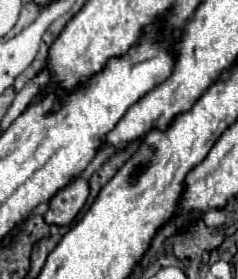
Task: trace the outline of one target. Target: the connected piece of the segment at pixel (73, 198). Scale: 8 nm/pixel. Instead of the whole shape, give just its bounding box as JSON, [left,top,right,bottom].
[44,177,88,225]

